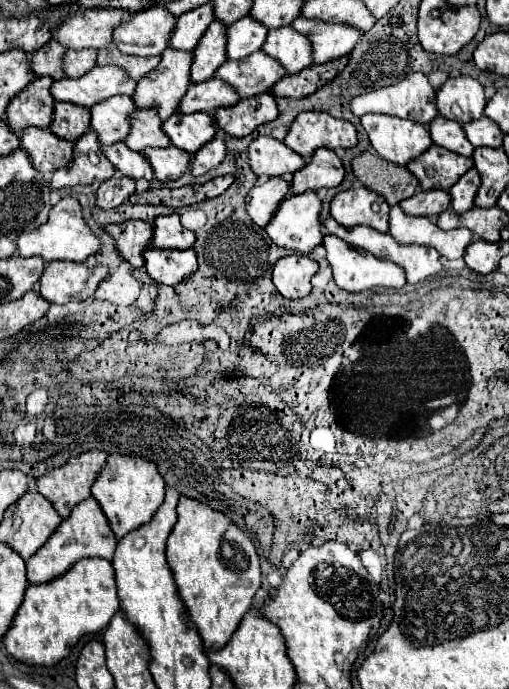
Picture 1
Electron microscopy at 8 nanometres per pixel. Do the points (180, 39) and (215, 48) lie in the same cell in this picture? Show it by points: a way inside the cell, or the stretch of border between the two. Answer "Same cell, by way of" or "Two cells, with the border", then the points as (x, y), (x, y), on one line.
Two cells, with the border (193, 50), (199, 44), (201, 37), (203, 37), (205, 31), (207, 30), (207, 27), (209, 27), (209, 25), (211, 25), (211, 23), (216, 18)

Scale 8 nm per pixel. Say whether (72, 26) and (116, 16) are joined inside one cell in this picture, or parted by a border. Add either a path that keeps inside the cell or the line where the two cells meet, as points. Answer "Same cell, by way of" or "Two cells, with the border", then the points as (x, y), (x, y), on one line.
Same cell, by way of (92, 23)

